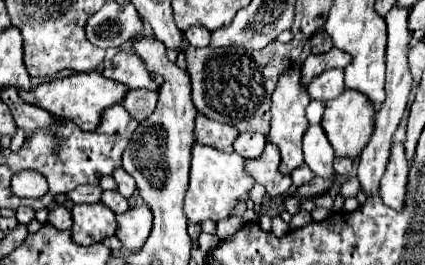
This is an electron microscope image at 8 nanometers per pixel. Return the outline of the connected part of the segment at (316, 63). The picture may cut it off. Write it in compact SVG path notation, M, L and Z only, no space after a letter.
M335 47L321 55L309 55L301 67L301 85L309 85L311 79L319 73L333 67L343 67L347 65L347 61L351 61L351 57L347 57L347 53L339 53L339 49Z

